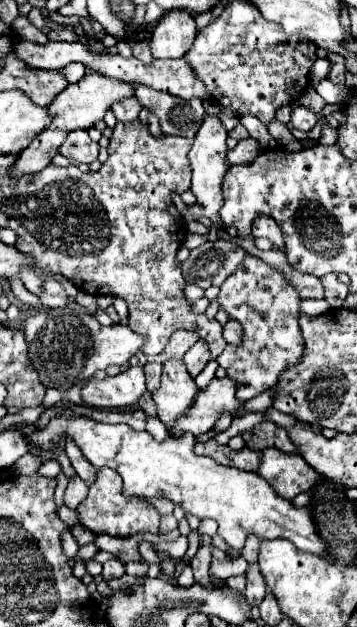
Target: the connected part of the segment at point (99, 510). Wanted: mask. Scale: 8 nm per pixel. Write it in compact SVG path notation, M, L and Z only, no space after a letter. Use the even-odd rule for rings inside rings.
M100 468L96 482L90 486L88 496L78 508L80 524L90 528L94 534L108 534L108 536L144 536L144 534L158 534L160 514L156 508L142 500L142 498L126 498L122 494L122 478L116 470Z

